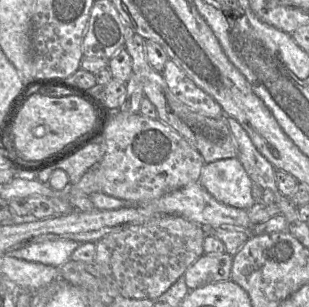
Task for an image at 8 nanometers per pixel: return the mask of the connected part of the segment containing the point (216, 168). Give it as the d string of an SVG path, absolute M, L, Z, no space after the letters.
M237 157L204 164L199 183L212 197L222 204L248 210L256 203L251 195L253 182Z

